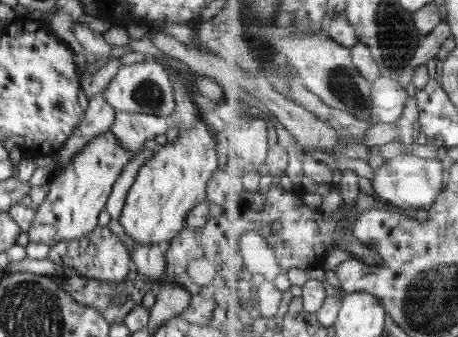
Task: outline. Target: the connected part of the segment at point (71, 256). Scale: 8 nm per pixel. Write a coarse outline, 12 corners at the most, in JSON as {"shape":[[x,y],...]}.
{"shape":[[98,225],[51,245],[49,259],[102,283],[123,281],[133,261]]}

